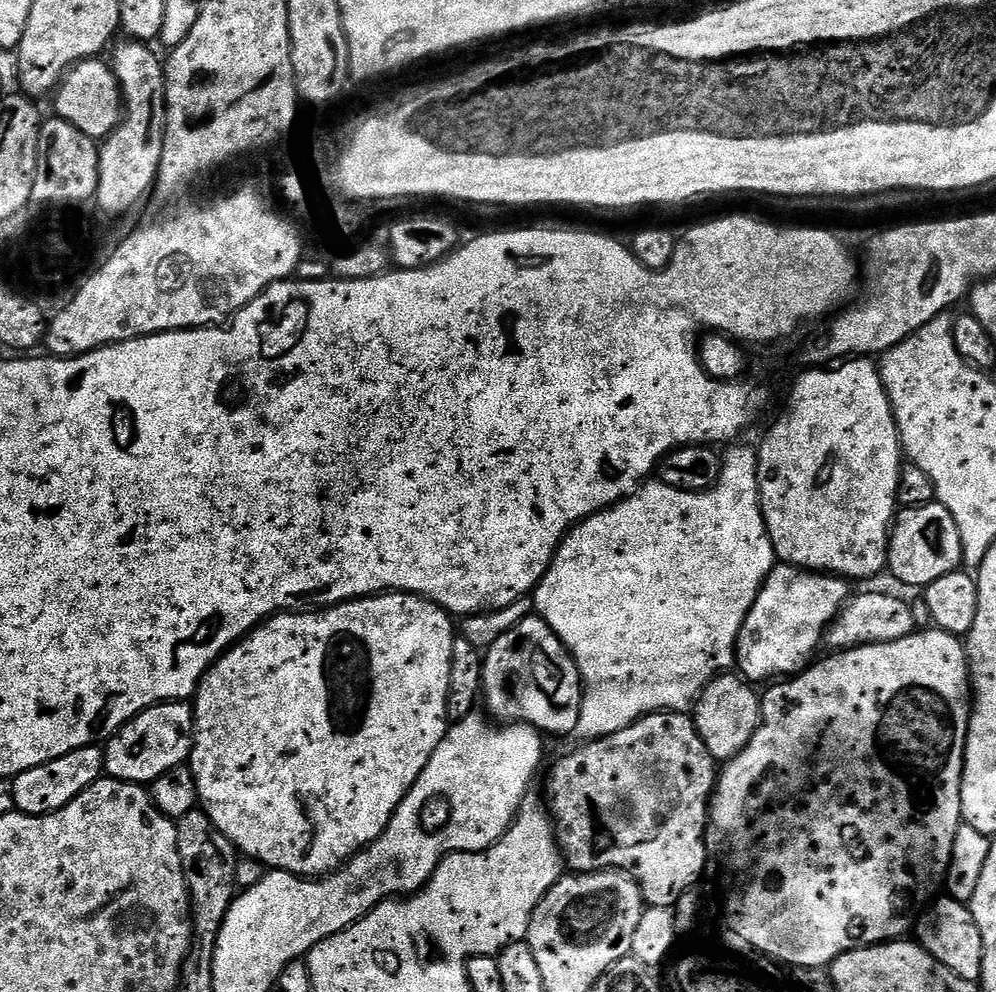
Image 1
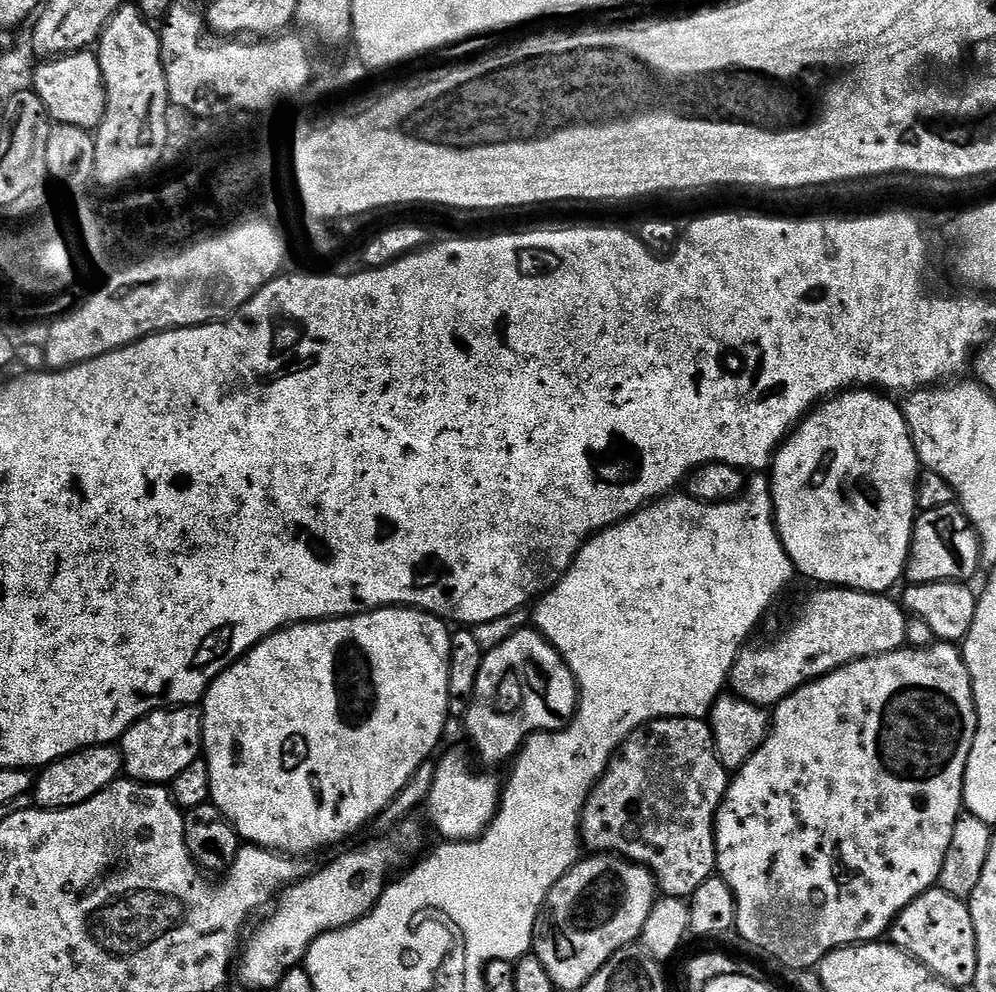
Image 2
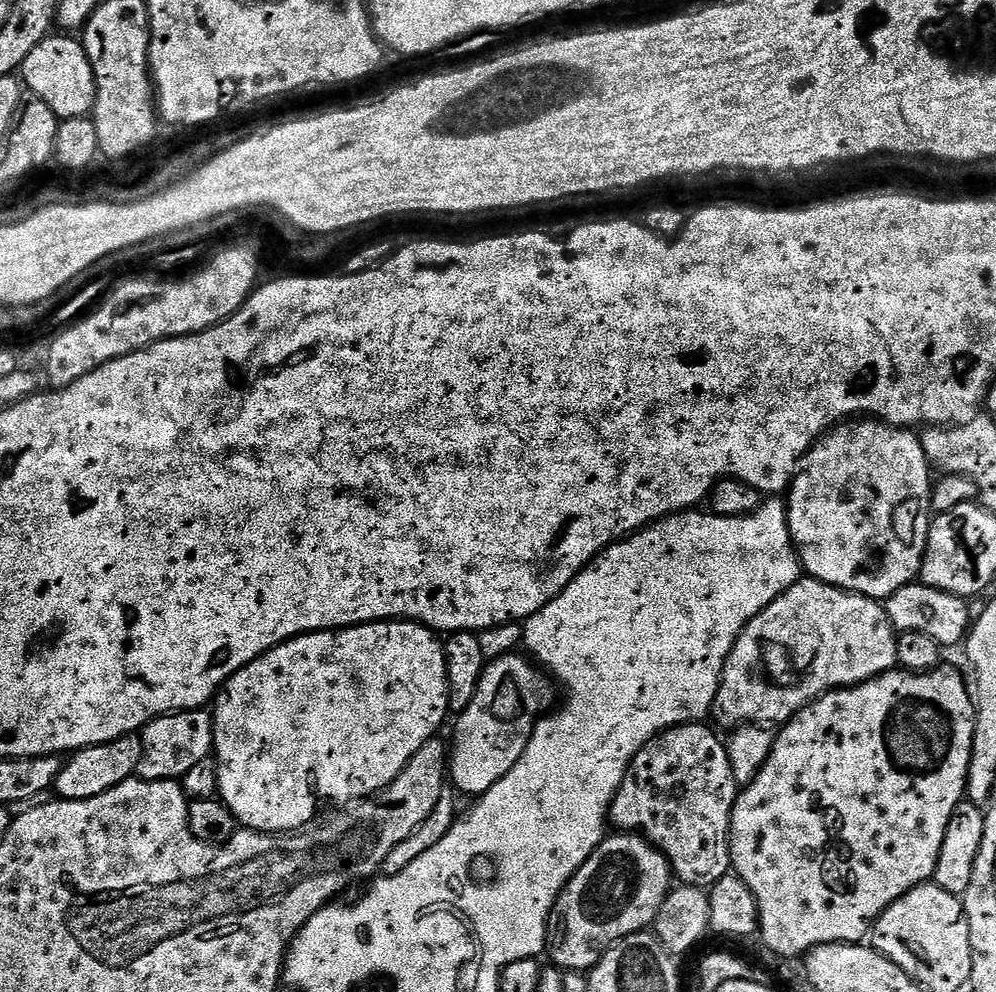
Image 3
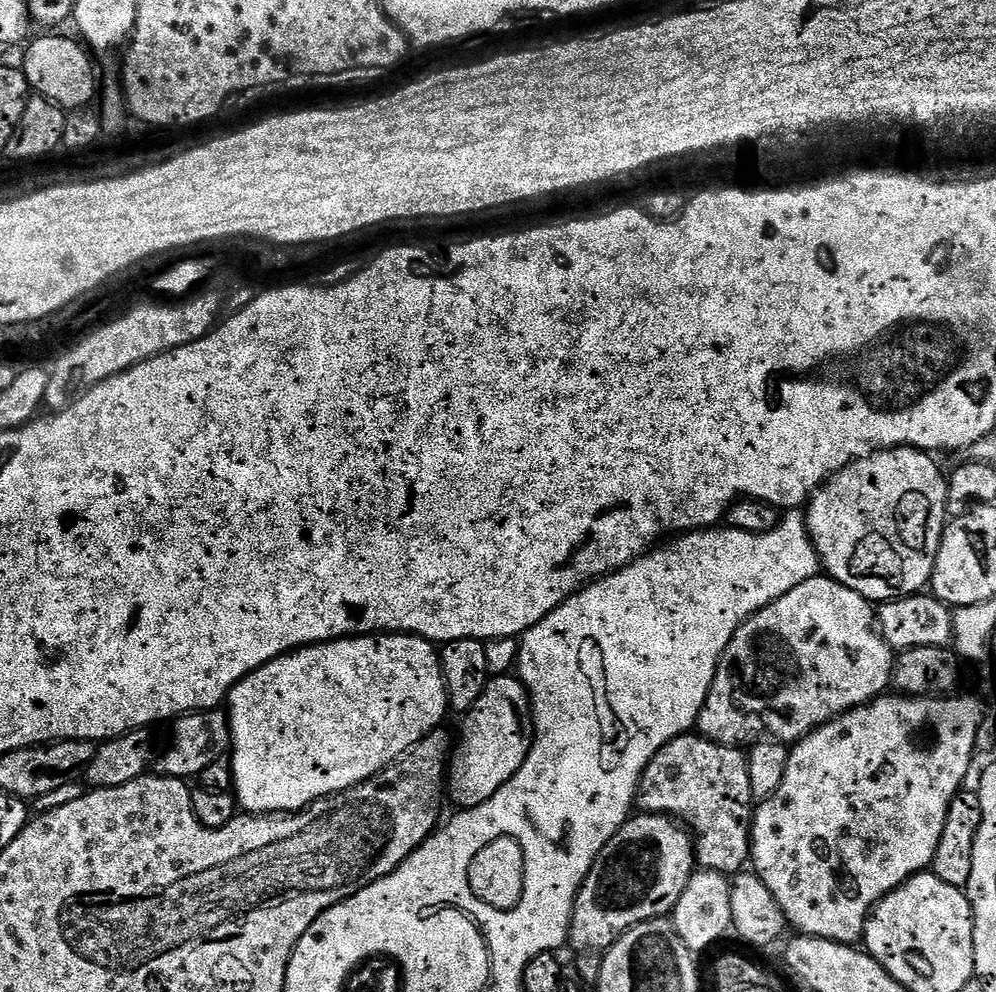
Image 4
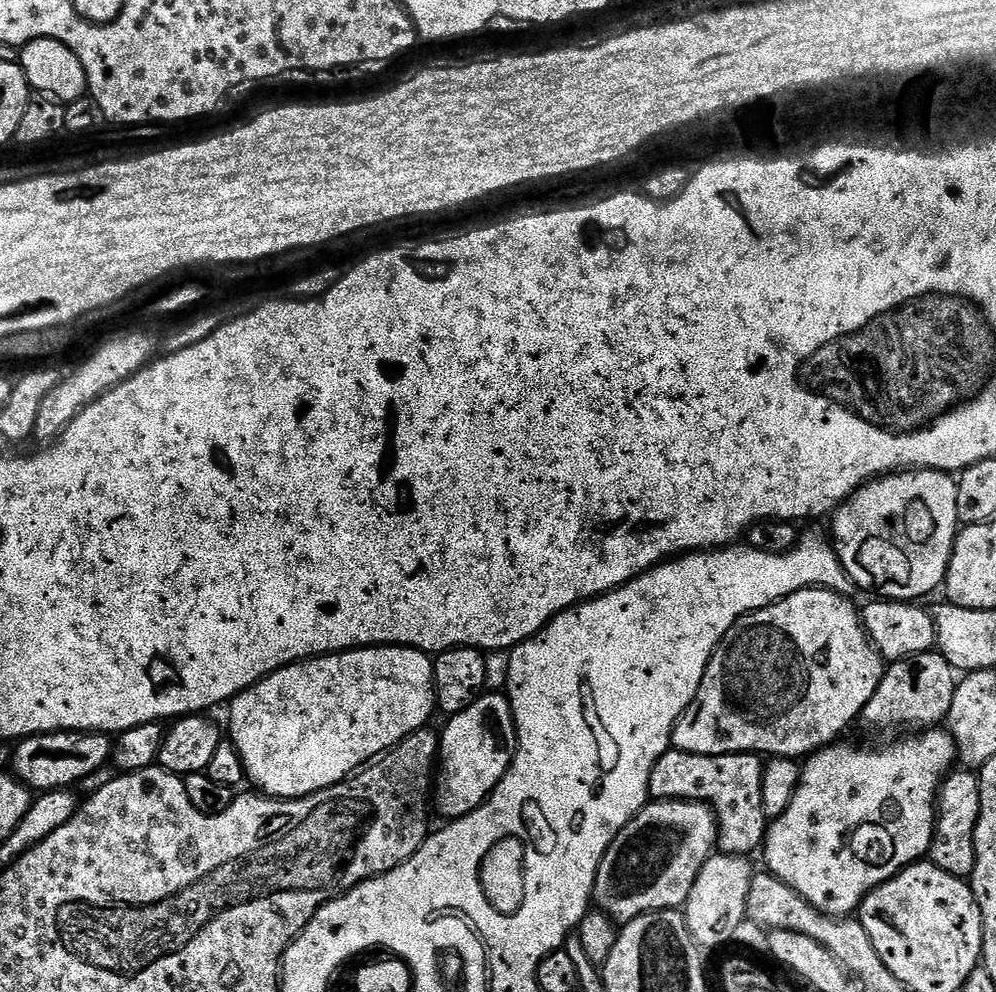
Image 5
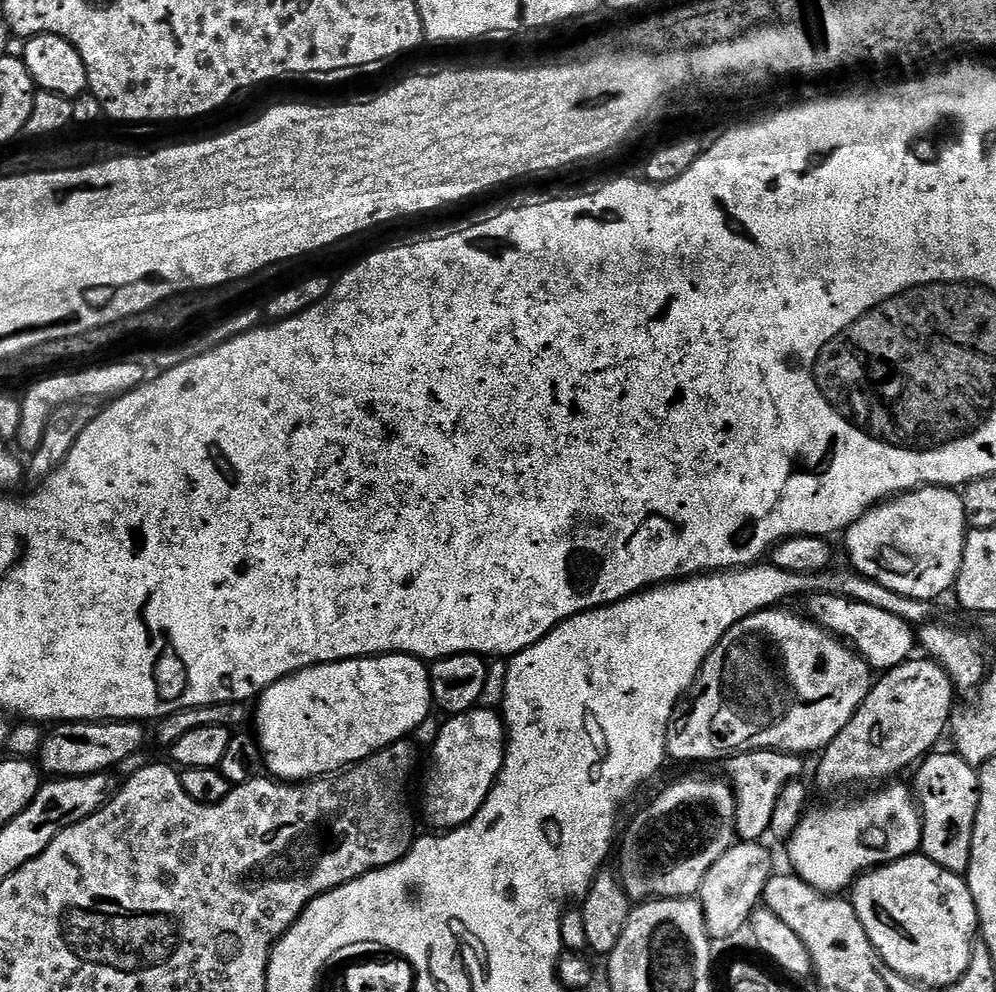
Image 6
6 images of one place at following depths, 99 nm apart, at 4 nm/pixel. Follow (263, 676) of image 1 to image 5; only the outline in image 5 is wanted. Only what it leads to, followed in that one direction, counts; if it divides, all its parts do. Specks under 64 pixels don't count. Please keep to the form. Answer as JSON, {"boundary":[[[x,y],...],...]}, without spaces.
{"boundary":[[[377,646],[374,648],[353,648],[351,652],[333,652],[327,656],[313,656],[310,660],[300,660],[296,664],[288,664],[284,668],[280,668],[277,672],[271,672],[266,678],[262,678],[254,686],[250,686],[244,692],[238,693],[237,696],[233,696],[230,701],[230,709],[232,713],[229,714],[228,720],[232,723],[232,732],[230,732],[230,739],[236,743],[236,749],[238,754],[242,758],[244,763],[245,777],[250,781],[252,780],[253,789],[259,790],[263,795],[273,797],[278,800],[297,800],[303,796],[309,796],[314,794],[318,790],[326,790],[332,788],[336,784],[341,784],[343,780],[347,780],[349,776],[353,775],[357,770],[365,767],[369,762],[381,757],[385,752],[393,749],[396,745],[401,744],[407,736],[414,734],[419,728],[425,727],[429,723],[428,719],[431,718],[432,712],[437,711],[436,706],[436,687],[434,686],[434,674],[432,673],[433,657],[427,652],[420,652],[416,648],[410,648],[407,646]]]}

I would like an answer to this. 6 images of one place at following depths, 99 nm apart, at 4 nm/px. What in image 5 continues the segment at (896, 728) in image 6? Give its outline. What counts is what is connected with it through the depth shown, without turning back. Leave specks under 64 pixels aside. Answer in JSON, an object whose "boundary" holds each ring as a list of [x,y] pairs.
{"boundary":[[[938,650],[919,652],[889,663],[878,690],[874,690],[874,698],[866,702],[863,723],[872,728],[904,728],[900,730],[927,730],[943,725],[948,719],[950,702],[954,702],[957,683],[958,673],[952,661]]]}

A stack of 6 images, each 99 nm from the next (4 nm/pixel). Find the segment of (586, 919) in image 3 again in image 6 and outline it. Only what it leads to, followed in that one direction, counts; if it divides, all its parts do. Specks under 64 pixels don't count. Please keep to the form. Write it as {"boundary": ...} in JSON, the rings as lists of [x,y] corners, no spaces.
{"boundary":[[[727,779],[721,780],[680,780],[677,784],[669,786],[665,792],[660,792],[656,796],[656,801],[649,808],[644,808],[632,820],[632,825],[628,828],[628,833],[624,836],[624,846],[620,850],[620,868],[618,867],[618,875],[621,884],[623,884],[629,900],[633,902],[643,902],[645,900],[673,900],[679,896],[695,897],[700,891],[702,882],[706,878],[706,874],[710,870],[710,866],[714,866],[714,862],[718,862],[718,858],[722,858],[722,854],[726,854],[726,850],[730,850],[732,845],[737,843],[736,835],[736,794],[732,790],[731,783]]]}

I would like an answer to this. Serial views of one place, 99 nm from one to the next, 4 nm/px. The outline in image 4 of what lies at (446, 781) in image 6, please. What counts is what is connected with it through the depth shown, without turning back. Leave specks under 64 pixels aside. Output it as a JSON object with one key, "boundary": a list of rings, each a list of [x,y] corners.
{"boundary":[[[505,674],[494,676],[489,679],[488,684],[484,687],[484,693],[474,702],[474,706],[468,712],[463,713],[462,720],[464,725],[460,728],[460,737],[455,737],[454,751],[450,756],[450,779],[447,781],[446,788],[450,793],[450,800],[457,805],[457,809],[473,808],[490,798],[526,762],[528,752],[532,748],[533,731],[530,727],[530,701],[528,692],[524,684],[515,675]]]}

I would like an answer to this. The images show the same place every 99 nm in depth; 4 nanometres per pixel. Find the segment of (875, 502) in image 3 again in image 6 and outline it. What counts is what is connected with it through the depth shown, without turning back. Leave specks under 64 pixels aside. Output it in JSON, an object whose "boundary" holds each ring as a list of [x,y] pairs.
{"boundary":[[[925,486],[913,488],[911,492],[891,497],[859,516],[843,533],[842,539],[848,547],[851,567],[868,580],[886,586],[906,598],[936,602],[943,592],[953,591],[962,566],[964,538],[970,529],[964,511],[962,498],[956,488]]]}

